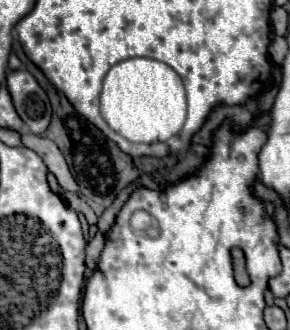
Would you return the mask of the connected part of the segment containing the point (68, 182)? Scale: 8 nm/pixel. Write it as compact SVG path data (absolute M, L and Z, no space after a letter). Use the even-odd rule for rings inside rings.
M24 134L22 136L22 144L30 150L34 150L42 160L44 164L48 166L48 170L58 178L60 186L68 192L80 192L80 188L76 186L76 180L72 178L70 170L68 170L68 164L62 156L62 152L58 150L58 146L48 140L48 138L42 138L42 136L36 136L36 134Z

